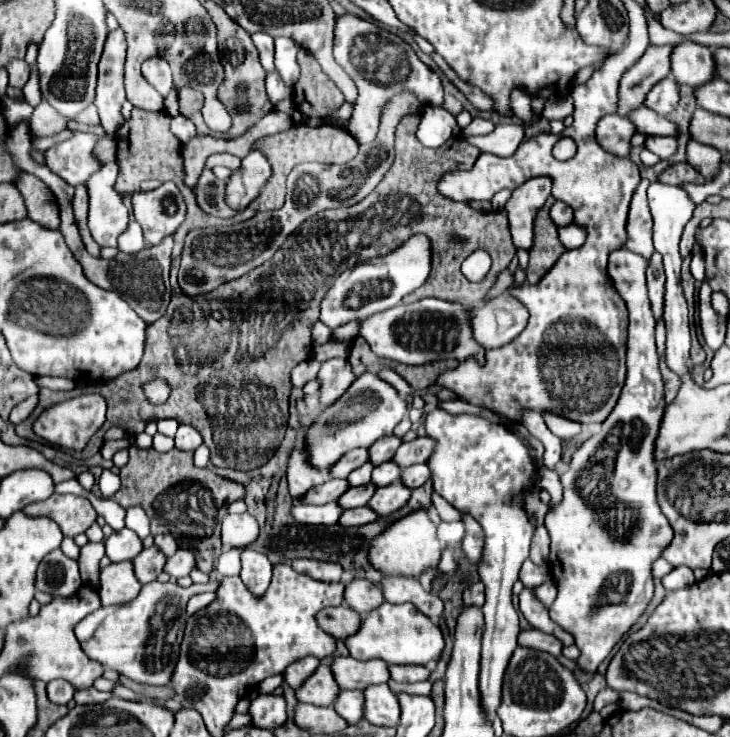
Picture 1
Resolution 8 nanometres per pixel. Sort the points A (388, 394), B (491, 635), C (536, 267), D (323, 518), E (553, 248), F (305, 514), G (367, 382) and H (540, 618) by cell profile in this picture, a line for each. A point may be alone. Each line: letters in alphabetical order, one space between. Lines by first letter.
A G
B
C E
D F
H

